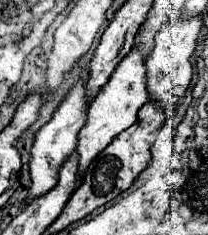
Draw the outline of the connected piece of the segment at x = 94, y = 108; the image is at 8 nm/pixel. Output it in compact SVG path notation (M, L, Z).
M131 49L131 53L123 59L123 65L119 65L119 69L115 69L115 73L111 75L111 81L103 87L103 93L99 93L99 97L95 97L95 101L89 107L87 113L87 121L83 125L83 129L79 131L79 141L77 141L77 153L79 153L79 171L77 171L77 187L83 181L83 175L87 171L87 167L91 165L93 159L97 159L101 155L101 151L127 127L131 127L137 121L137 113L139 109L147 103L147 77L145 77L147 69L143 65L143 61L139 61L139 53L135 53L135 49Z

